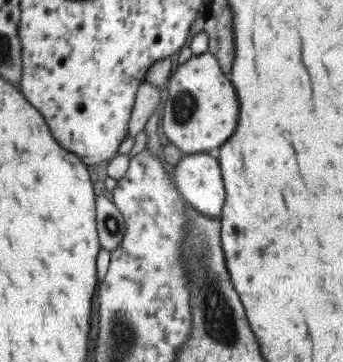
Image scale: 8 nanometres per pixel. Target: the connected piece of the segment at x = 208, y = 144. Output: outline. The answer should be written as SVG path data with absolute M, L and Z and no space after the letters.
M206 51L190 58L171 72L164 88L164 107L160 127L170 144L181 153L191 154L216 149L236 127L238 102L233 85Z

